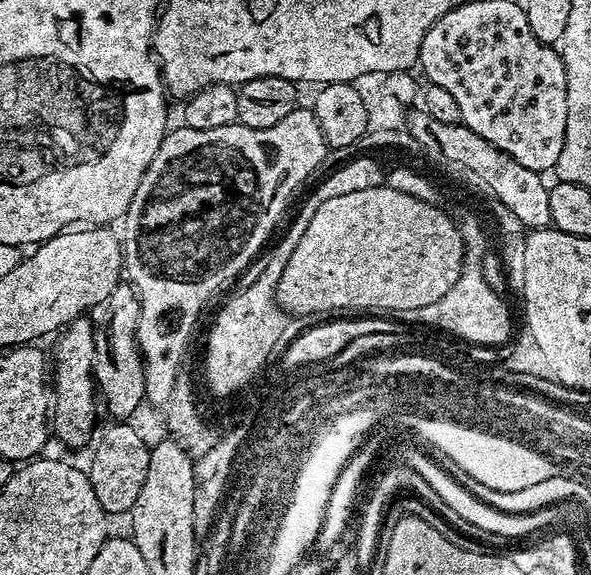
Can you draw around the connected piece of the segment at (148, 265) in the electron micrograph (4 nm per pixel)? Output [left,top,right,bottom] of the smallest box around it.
[121,105,329,405]

